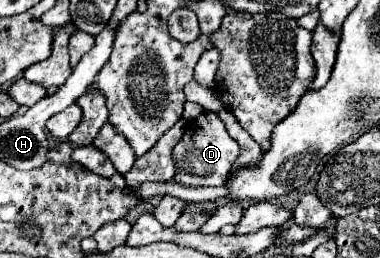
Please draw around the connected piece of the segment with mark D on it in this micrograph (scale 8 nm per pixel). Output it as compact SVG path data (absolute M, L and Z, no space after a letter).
M202 113L194 123L184 131L184 137L174 147L176 175L174 181L184 187L218 187L224 185L224 179L240 155L240 145L228 135L222 119L216 113Z

